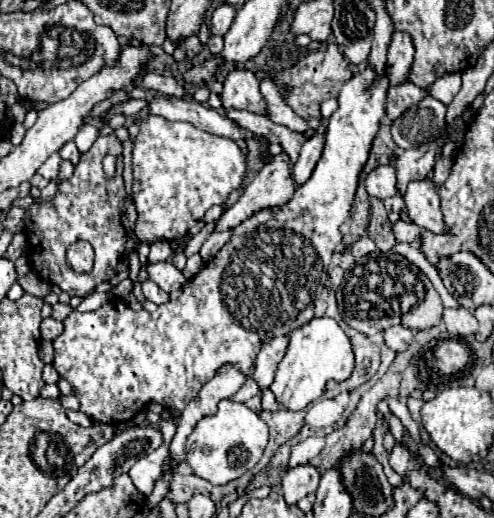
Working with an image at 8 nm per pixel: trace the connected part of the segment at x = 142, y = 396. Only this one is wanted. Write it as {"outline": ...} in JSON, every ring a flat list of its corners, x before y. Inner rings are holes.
{"outline":[[368,63,364,65,364,69,362,69,360,73,356,73,350,81,344,83,344,87,342,87,342,91,340,91,340,97,338,97,338,105,340,105,340,107,338,107,338,111,328,119,324,151,322,151,322,157,320,157,320,161,318,161,318,165,316,165,312,177,310,177,304,185,300,185,300,187,296,189,294,197,292,197,278,213,272,213,272,211,264,209,264,211,258,211,256,215,252,215,250,219,246,219,244,223,240,223,240,225,234,229,232,239,216,253,216,257,212,257,212,259,206,263,206,267,196,275,196,279,184,289,184,293,182,293,176,301,168,301,168,303,156,307,156,311,152,311,152,313,146,311,146,309,134,311,134,309,130,309,124,301,108,301,106,305,102,305,100,309,96,309,96,311,92,311,92,313,78,313,78,311,72,311,72,313,64,319,64,333,62,333,60,337,54,339,54,361,52,361,52,365,54,365,54,369,58,371,58,375,60,375,62,379,66,379,66,381,72,385,74,395,76,395,78,401,80,401,80,413,84,413,88,419,92,419,92,423,98,423,98,425,100,425,100,423,112,423,112,425,116,425,116,423,120,423,120,419,122,419,122,423,126,423,126,421,130,421,144,405,148,405,150,401,160,403,160,405,164,405,166,409,172,409,172,411,176,411,176,413,180,413,180,411,186,407,186,403,188,403,190,399,196,397,196,393,200,391,200,387,214,375,214,371,216,371,218,367,222,367,222,365,226,365,226,363,232,363,232,365,238,365,244,373,248,373,248,369,252,369,252,363,254,363,254,359,256,359,256,355,258,355,258,349,260,349,260,341,262,341,262,339,286,335,286,333,298,329,300,325,308,323,308,321,314,317,314,301,320,297,322,289,326,287,328,265,330,265,330,259,332,259,332,251,334,251,334,247,336,247,336,245,340,243,340,239,342,239,340,225,342,225,342,223,348,219,348,215,350,215,352,201,354,201,354,193,356,193,356,185,358,185,358,175,360,175,360,171,362,171,362,167,364,167,364,163,366,163,366,159,368,159,372,139,374,139,374,135,376,135,376,131,378,131,378,127,380,127,380,119,384,117,388,87,390,87,390,75,388,75,388,73,378,75,376,69,372,69,372,65,368,65],[262,271,264,271,266,277,278,279,278,283,276,283,272,289,266,289,266,287,264,287,264,293,262,293,262,287,260,287],[222,289,230,289,232,313,228,311,228,305,226,305,226,301,224,301],[240,321,246,321,246,323,248,323,248,329,246,329]]}

